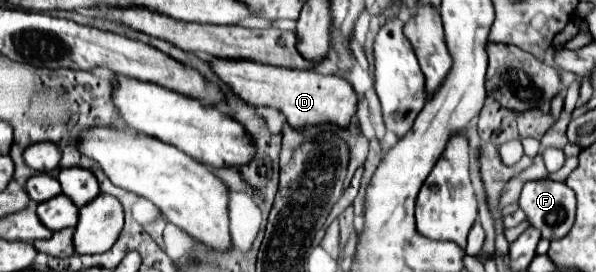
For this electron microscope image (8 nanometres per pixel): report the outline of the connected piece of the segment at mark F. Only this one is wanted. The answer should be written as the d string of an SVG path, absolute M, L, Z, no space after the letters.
M552 179L528 181L520 195L520 209L544 239L554 241L570 231L576 213L576 197L566 183Z

